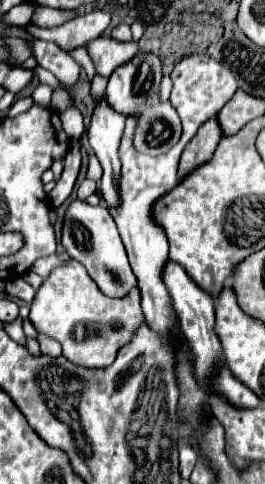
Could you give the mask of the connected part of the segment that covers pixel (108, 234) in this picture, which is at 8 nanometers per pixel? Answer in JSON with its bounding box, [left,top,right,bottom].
[62,200,138,298]

